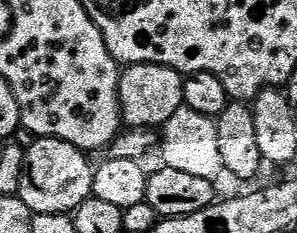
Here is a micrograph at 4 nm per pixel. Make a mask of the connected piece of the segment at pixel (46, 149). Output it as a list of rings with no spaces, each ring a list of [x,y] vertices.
[[[54,137],[36,138],[25,150],[25,166],[21,176],[21,202],[29,208],[30,214],[68,213],[72,214],[88,197],[93,196],[94,166],[84,152],[71,143]]]

